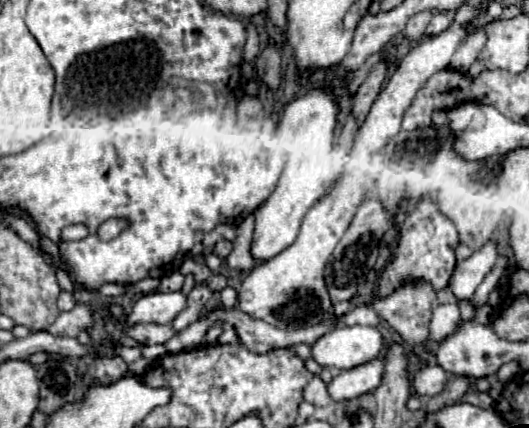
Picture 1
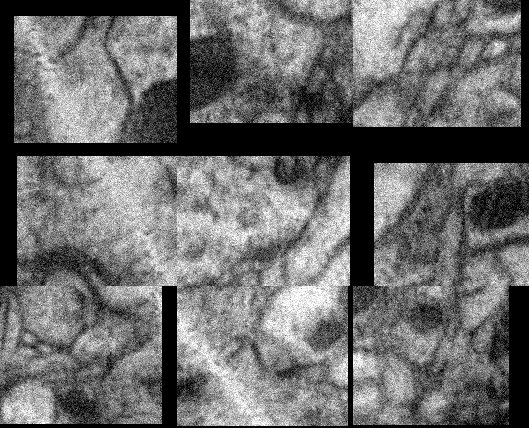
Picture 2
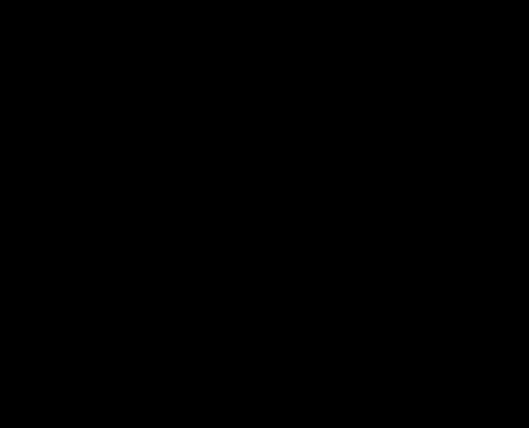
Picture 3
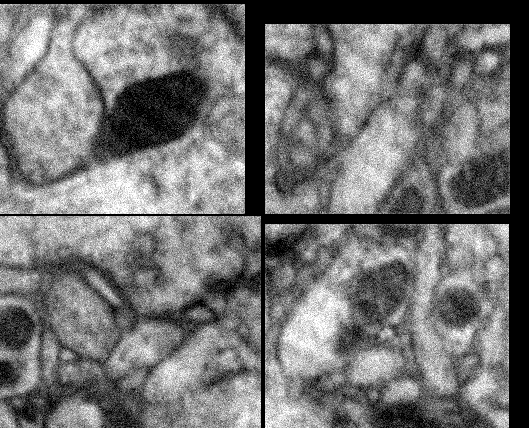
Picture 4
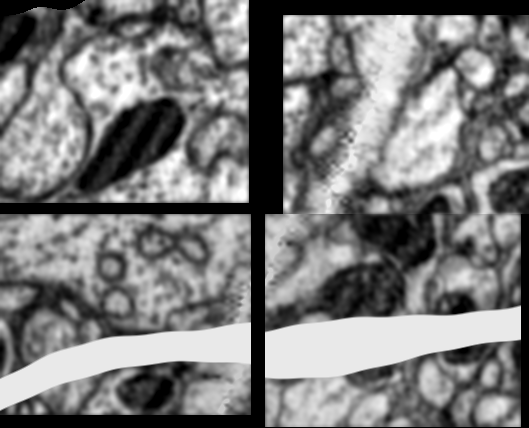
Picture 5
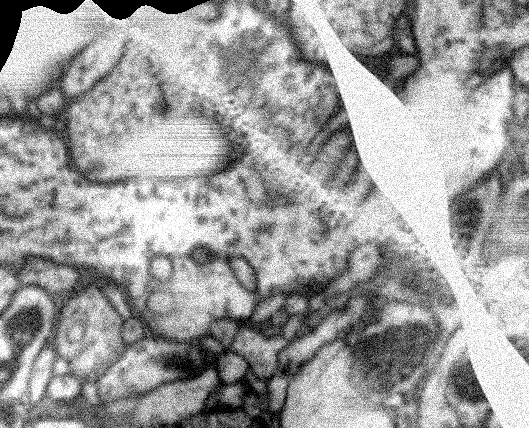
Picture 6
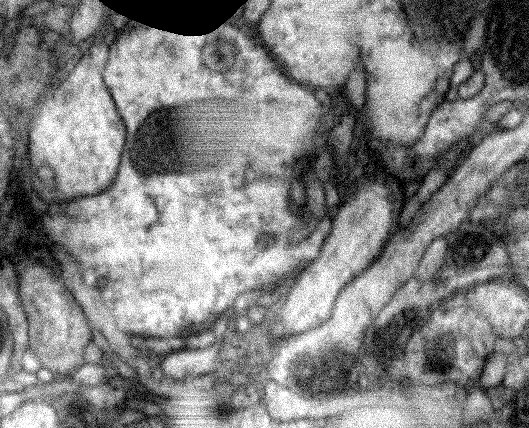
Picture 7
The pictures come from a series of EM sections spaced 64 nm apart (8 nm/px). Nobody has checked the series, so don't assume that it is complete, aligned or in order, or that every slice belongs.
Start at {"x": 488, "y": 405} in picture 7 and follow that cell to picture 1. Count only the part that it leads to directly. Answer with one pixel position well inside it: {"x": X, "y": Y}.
{"x": 448, "y": 317}

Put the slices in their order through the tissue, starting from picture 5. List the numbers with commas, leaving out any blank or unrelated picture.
5, 6, 4, 2, 1, 7

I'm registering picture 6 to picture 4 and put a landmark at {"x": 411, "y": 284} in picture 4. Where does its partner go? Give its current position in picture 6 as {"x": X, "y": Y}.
{"x": 437, "y": 348}

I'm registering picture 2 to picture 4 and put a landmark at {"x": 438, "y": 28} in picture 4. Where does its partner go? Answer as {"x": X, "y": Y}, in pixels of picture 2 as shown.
{"x": 450, "y": 9}

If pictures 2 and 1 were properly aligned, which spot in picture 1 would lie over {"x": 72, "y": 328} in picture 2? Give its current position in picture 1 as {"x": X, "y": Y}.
{"x": 49, "y": 311}

